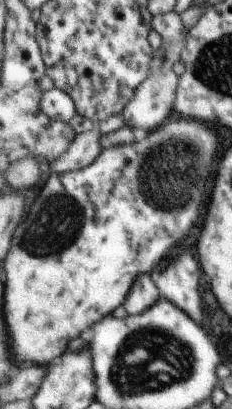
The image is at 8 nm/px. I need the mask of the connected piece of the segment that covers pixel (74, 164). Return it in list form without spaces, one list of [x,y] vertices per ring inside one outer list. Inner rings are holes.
[[[97,126],[86,132],[78,131],[71,146],[56,161],[52,161],[47,171],[67,173],[92,165],[104,153],[104,148],[100,145],[103,134]]]

